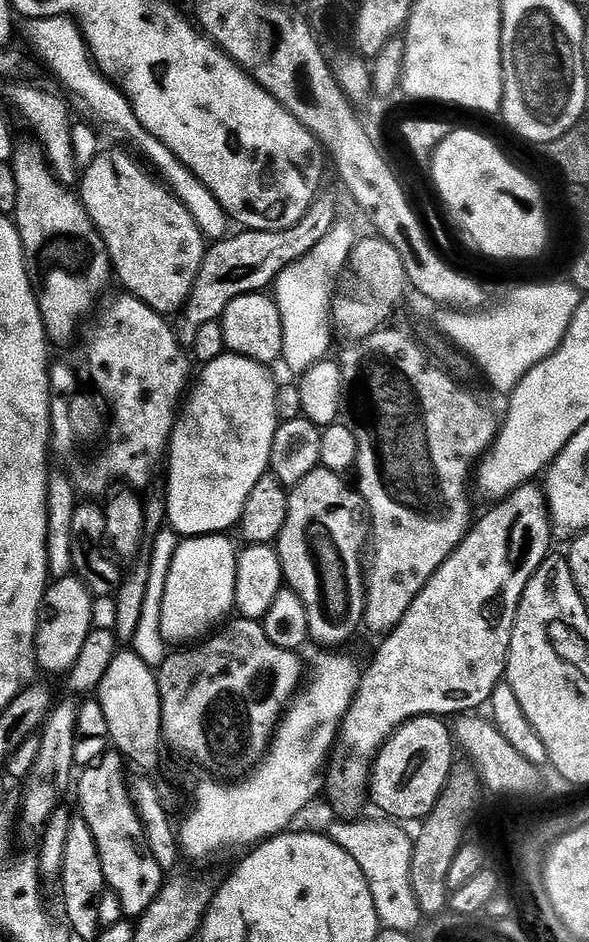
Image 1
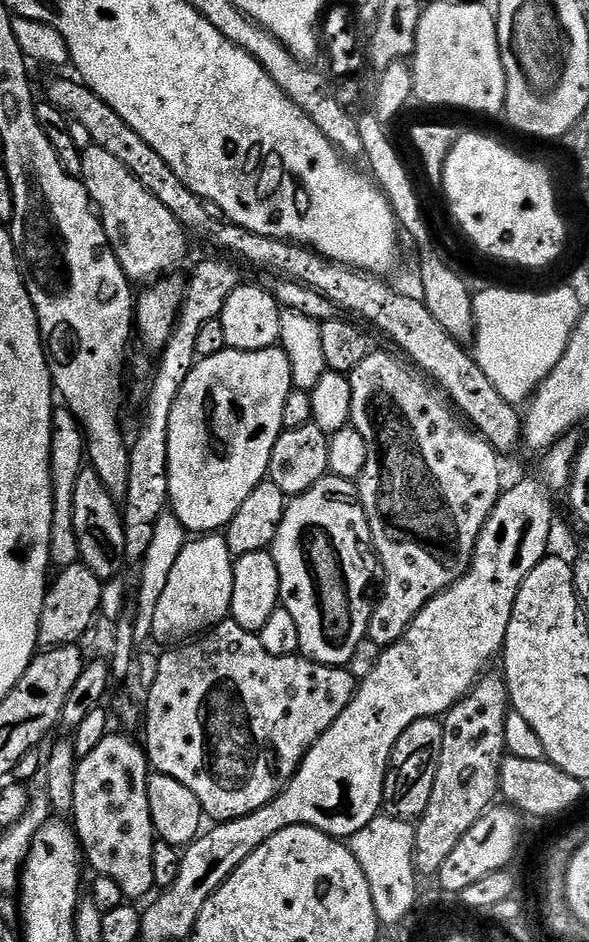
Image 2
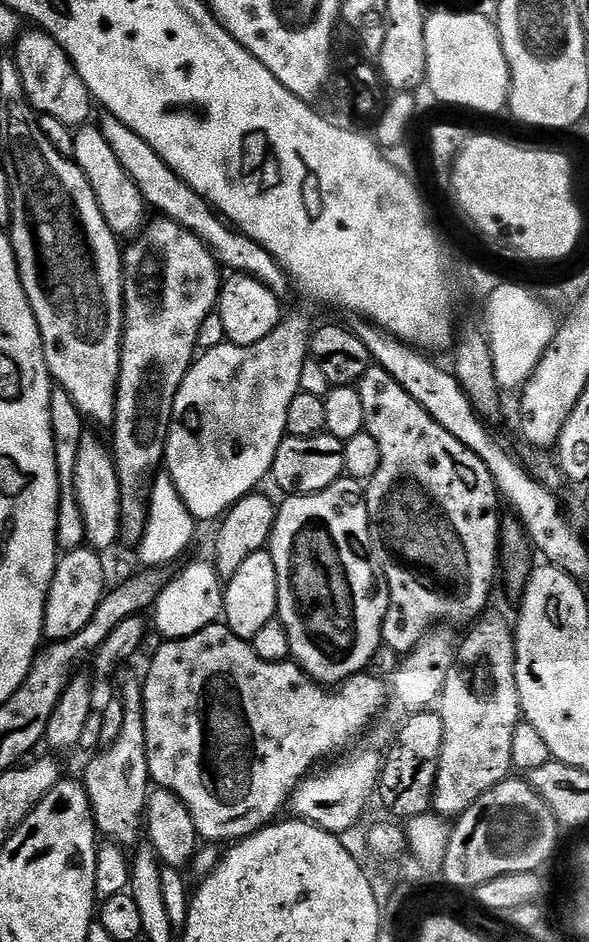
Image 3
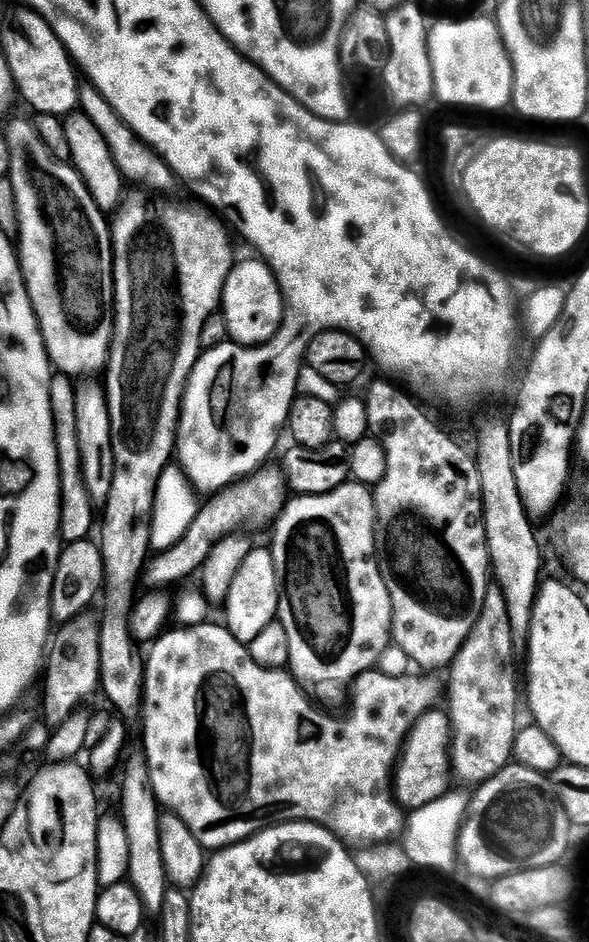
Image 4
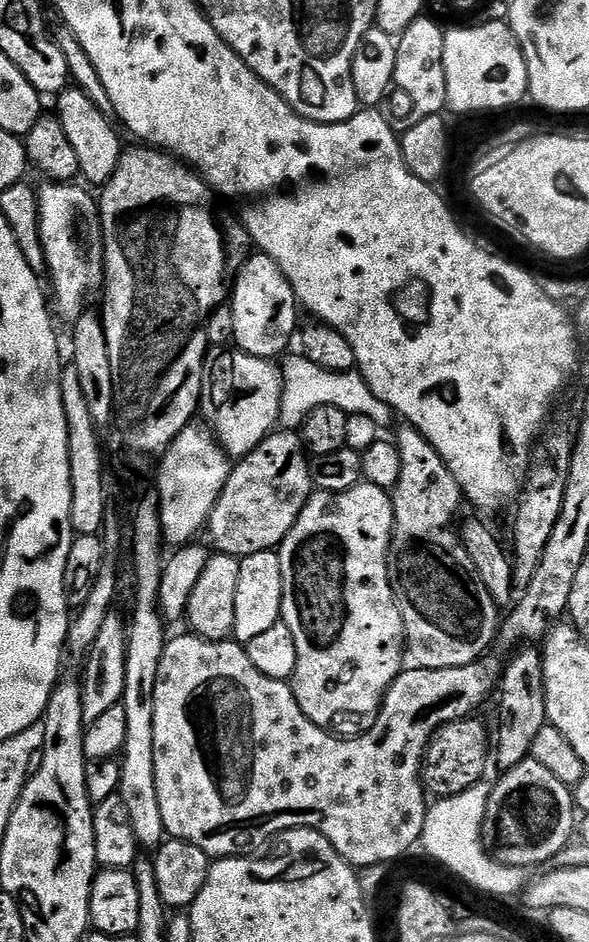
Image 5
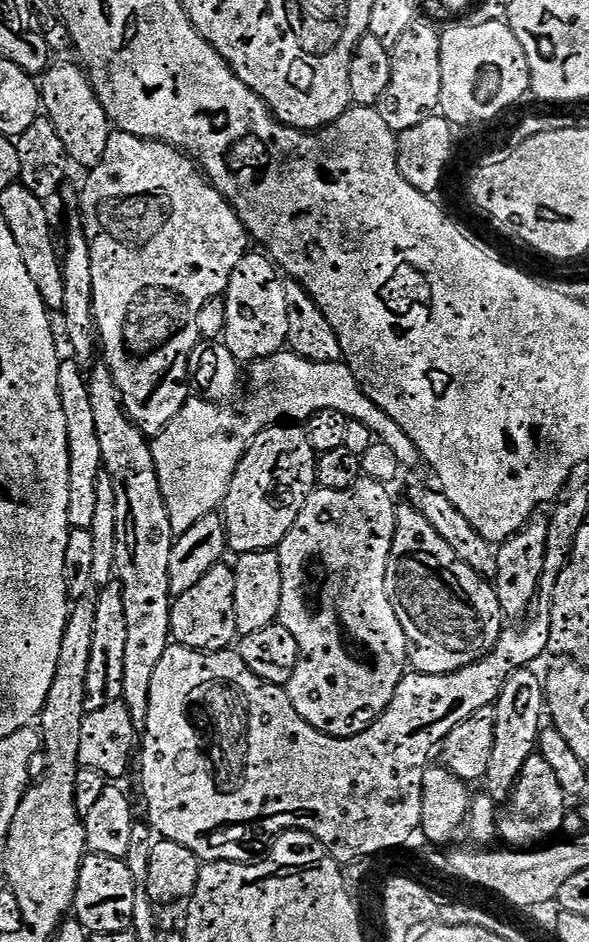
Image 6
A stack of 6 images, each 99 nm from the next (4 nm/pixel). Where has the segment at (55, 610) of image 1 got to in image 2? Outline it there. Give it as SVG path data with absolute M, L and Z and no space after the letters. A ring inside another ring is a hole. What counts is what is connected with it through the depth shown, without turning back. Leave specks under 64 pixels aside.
M83 562L59 569L60 577L49 583L44 593L44 605L40 611L40 625L36 639L41 649L61 648L67 644L76 644L88 632L88 627L98 620L101 611L100 599L104 584Z

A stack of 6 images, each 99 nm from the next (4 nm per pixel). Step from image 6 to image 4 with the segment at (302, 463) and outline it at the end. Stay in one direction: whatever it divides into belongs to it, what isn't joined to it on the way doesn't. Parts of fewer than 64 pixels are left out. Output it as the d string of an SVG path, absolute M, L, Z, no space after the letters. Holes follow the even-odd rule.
M263 466L251 472L243 480L238 480L230 487L222 489L211 497L209 504L199 505L194 522L190 522L190 530L182 534L182 538L173 548L157 551L149 559L143 573L143 583L149 589L160 590L164 584L176 584L187 576L195 577L201 566L206 562L210 550L222 538L243 533L244 528L264 528L279 520L285 504L290 499L288 477L283 467Z

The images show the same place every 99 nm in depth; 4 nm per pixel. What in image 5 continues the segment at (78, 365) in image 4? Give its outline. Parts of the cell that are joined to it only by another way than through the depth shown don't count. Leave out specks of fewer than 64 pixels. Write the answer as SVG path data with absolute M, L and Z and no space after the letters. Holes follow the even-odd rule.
M44 182L36 192L36 215L40 230L39 251L44 251L44 260L48 263L48 276L52 279L50 300L56 303L54 312L57 317L75 322L84 315L89 307L88 295L99 289L104 282L104 235L100 225L100 209L94 196L87 187L79 188L76 182Z

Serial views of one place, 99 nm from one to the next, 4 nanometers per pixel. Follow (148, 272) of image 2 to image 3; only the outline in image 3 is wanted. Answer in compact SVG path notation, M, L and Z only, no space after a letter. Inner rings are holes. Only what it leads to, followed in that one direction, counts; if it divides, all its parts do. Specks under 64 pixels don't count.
M80 126L74 132L74 154L71 159L75 160L76 165L86 174L90 186L94 190L94 198L98 198L98 206L102 210L102 218L110 226L110 230L116 233L117 237L132 238L143 229L146 223L146 205L138 186L122 170L122 162L114 155L114 150L110 150L110 142L102 138L99 127Z

